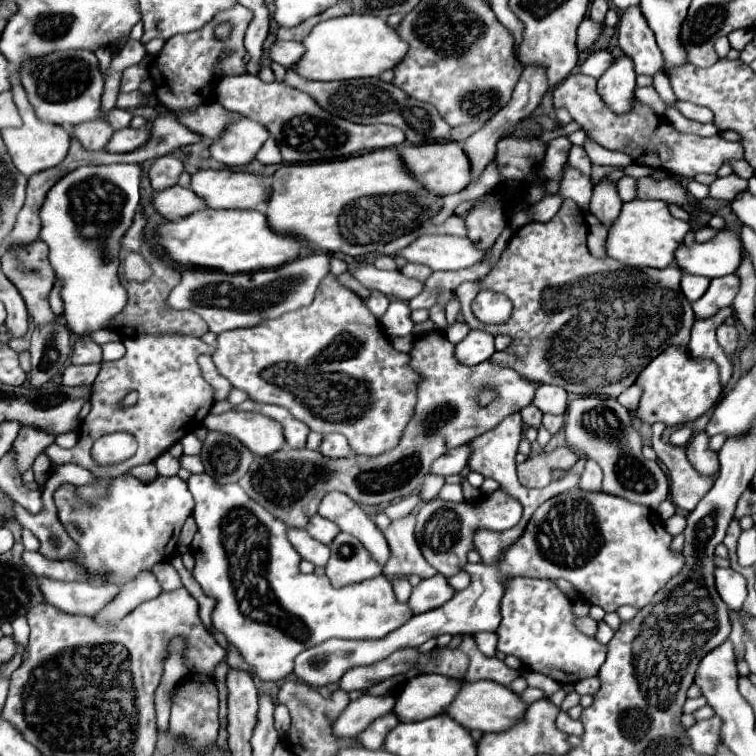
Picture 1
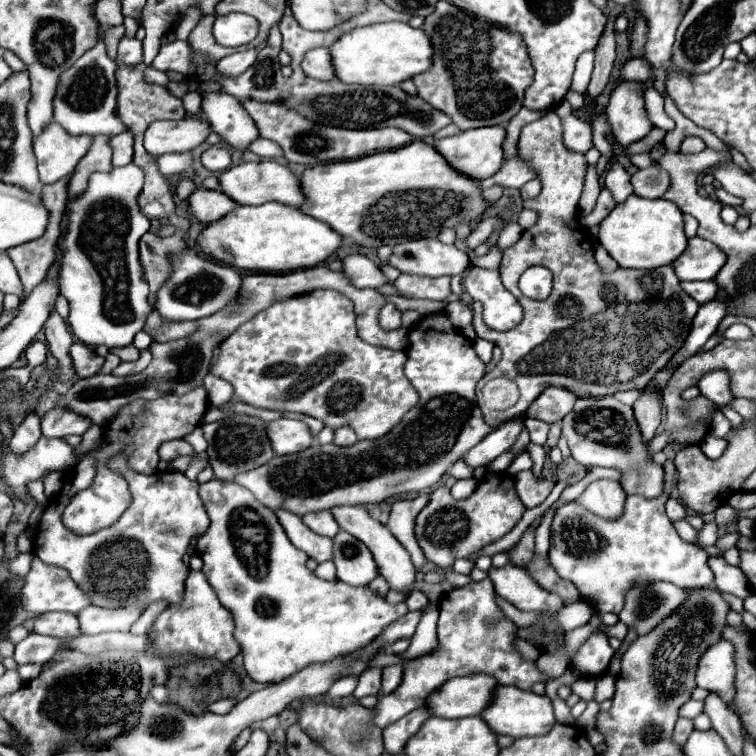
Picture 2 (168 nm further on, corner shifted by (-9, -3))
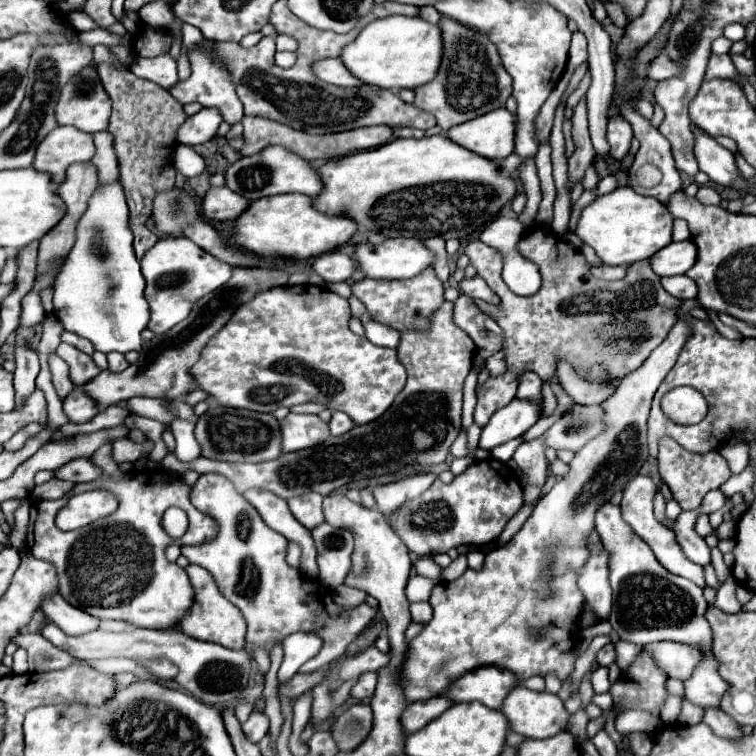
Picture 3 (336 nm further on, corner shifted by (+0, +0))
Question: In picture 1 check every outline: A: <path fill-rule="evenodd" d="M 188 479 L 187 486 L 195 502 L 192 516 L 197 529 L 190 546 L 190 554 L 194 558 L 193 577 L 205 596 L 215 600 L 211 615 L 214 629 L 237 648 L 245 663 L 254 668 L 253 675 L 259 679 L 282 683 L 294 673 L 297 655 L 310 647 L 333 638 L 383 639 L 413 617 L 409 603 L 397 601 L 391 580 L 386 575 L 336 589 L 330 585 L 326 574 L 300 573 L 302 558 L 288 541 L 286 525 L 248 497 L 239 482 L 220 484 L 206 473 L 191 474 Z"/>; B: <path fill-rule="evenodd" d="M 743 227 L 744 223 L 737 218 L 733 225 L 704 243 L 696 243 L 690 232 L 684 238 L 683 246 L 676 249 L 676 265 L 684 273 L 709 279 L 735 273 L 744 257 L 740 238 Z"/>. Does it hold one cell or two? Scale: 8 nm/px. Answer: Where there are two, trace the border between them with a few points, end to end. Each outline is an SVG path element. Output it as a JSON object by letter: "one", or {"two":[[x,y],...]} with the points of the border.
{"A":"one","B":"one"}

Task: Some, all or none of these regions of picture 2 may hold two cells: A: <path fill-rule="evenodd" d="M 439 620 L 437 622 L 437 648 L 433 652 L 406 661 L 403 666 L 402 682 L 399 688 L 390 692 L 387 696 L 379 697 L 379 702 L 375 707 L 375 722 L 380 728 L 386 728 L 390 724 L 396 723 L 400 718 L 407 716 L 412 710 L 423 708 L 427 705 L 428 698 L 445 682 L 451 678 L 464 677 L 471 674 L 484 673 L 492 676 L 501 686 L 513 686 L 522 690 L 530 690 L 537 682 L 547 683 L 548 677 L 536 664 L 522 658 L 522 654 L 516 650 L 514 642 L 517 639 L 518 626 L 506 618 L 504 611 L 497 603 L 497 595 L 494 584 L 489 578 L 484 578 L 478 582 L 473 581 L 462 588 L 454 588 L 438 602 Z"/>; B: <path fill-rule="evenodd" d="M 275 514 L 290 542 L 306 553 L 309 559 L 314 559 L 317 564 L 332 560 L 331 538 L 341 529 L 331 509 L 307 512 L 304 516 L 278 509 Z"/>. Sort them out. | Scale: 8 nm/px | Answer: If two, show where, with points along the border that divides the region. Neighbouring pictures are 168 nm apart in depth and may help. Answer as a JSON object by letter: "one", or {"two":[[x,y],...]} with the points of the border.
{"A":"one","B":{"two":[[301,516],[301,519],[311,529],[330,539]]}}

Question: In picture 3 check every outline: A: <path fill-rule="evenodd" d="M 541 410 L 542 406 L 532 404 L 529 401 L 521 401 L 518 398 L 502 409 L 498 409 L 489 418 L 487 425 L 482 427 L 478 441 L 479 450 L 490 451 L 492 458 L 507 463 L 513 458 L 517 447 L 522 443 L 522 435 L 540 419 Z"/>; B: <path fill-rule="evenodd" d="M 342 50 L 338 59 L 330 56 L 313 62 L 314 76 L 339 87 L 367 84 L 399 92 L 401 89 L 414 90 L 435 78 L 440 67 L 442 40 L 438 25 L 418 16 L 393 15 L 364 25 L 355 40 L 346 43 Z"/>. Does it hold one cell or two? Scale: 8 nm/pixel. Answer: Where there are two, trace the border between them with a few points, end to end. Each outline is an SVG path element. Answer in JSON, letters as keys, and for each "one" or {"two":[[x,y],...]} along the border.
{"A":{"two":[[521,437],[517,436],[502,444],[498,444],[490,452]]},"B":{"two":[[340,57],[342,64],[350,74],[353,77],[359,78],[364,83]]}}

